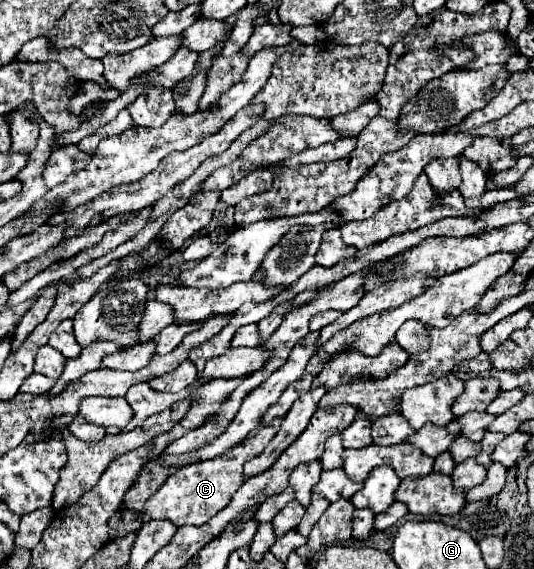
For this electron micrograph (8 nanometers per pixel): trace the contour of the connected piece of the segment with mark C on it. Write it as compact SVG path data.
M274 419L270 427L260 427L254 437L244 439L242 443L236 443L230 451L220 455L218 459L198 461L186 467L180 467L174 475L166 479L166 483L146 501L144 513L148 513L152 519L170 519L176 527L182 525L204 525L210 521L212 515L216 515L222 507L226 507L232 499L232 495L238 491L238 487L244 483L242 465L260 455L266 447L266 443L276 435L282 419Z

